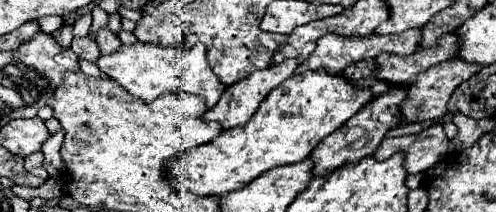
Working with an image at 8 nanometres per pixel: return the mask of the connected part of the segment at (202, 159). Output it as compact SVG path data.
M324 70L292 76L264 98L244 126L224 130L212 142L178 154L178 158L168 164L168 176L176 180L176 188L196 196L224 196L240 190L270 168L308 158L318 142L338 130L368 104L370 98L370 90L358 90L346 78L330 76Z

